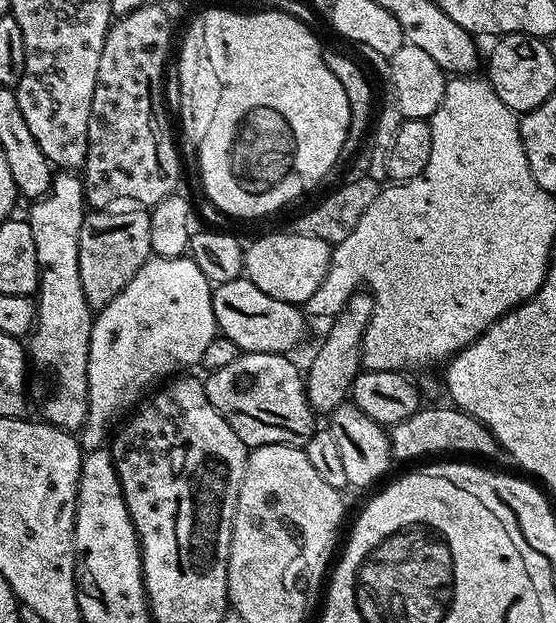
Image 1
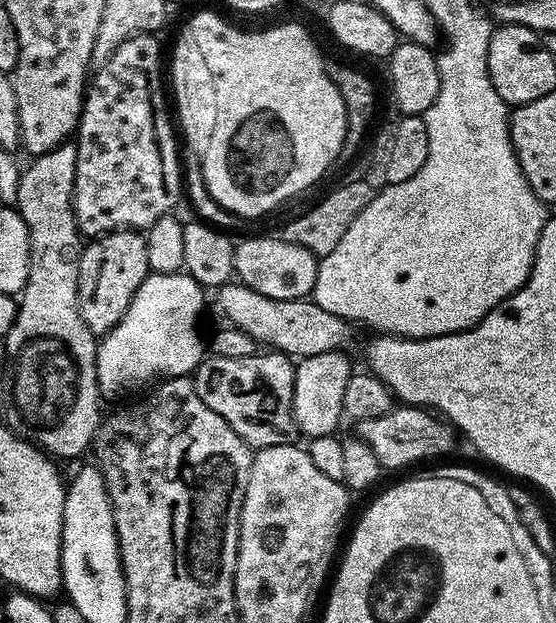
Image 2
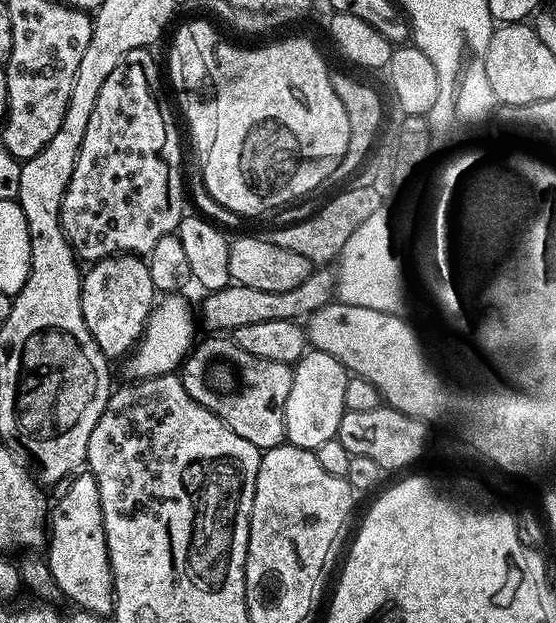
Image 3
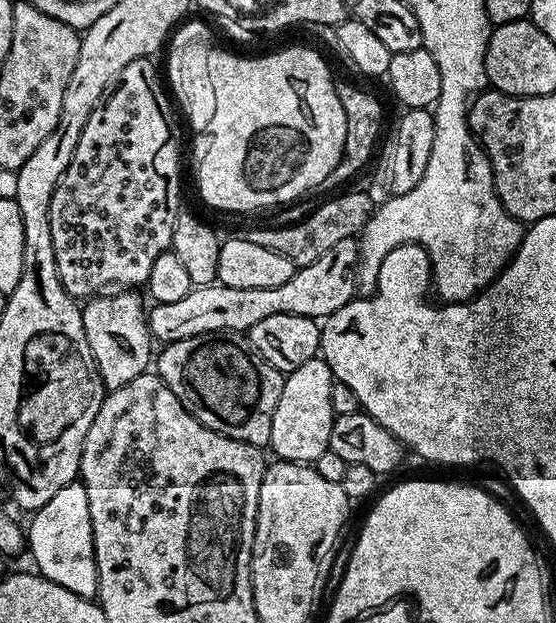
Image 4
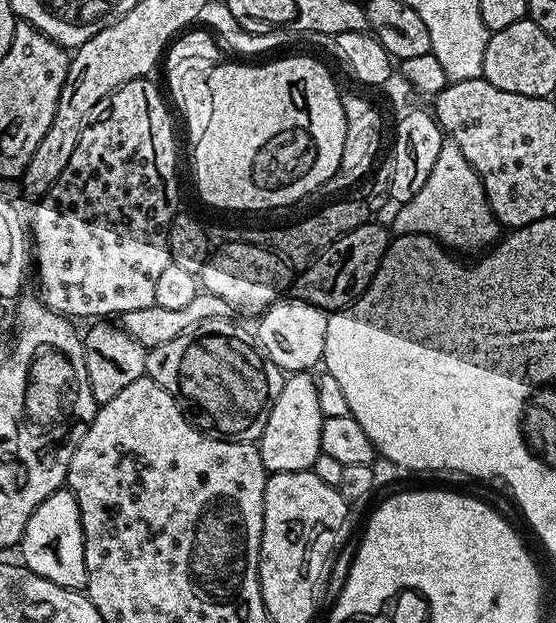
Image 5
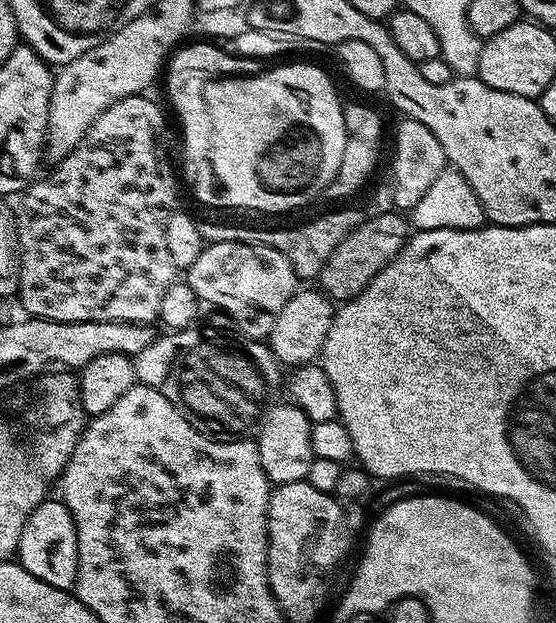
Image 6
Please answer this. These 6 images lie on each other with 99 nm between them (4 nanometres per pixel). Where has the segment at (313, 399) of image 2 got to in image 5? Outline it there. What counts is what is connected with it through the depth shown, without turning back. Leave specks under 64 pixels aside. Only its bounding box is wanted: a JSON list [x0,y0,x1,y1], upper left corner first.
[258,372,322,472]

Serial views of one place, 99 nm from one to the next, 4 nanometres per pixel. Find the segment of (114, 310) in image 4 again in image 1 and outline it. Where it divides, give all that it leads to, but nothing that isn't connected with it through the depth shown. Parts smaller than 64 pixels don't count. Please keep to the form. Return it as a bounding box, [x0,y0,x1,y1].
[78,206,152,310]

